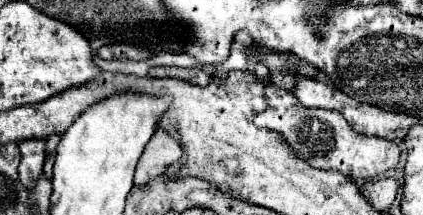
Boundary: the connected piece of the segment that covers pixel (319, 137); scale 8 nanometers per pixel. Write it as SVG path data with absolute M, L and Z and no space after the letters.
M274 84L266 86L266 100L268 108L254 118L254 124L278 132L284 138L284 142L292 148L292 152L298 158L306 160L312 168L338 170L348 178L362 180L384 174L398 164L400 148L396 142L354 132L350 124L346 124L346 120L334 110L304 108L294 100L294 96L288 90L278 88Z

